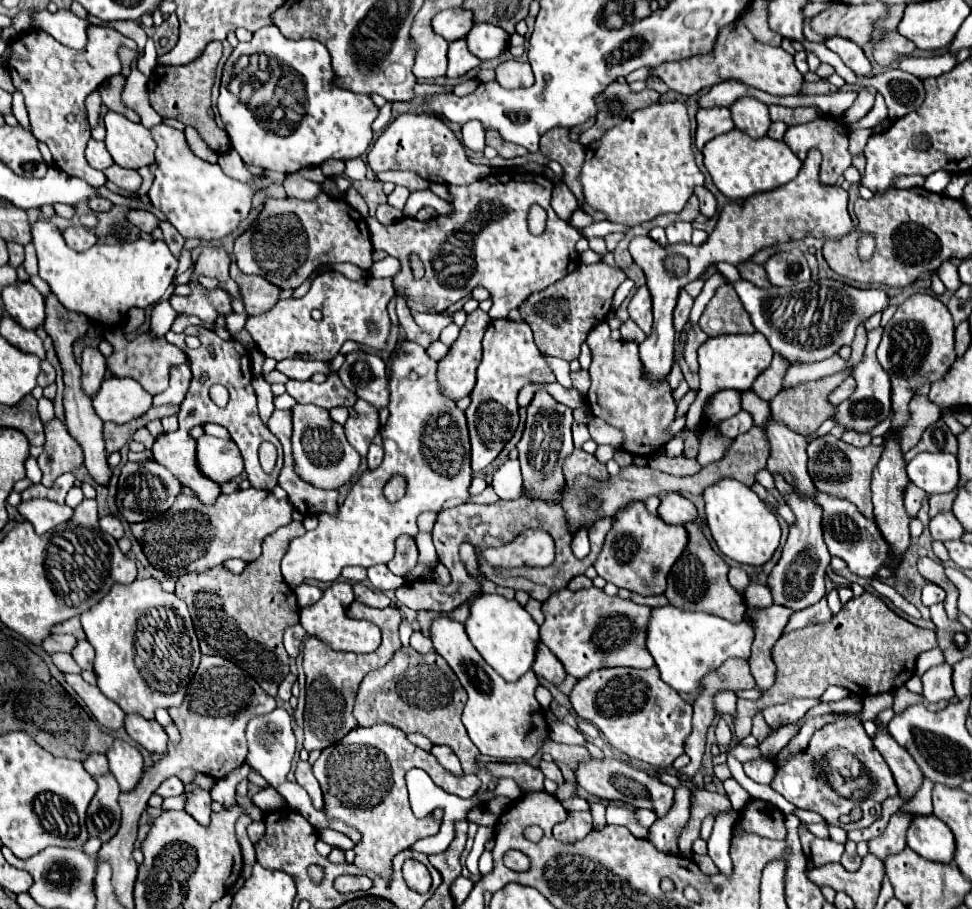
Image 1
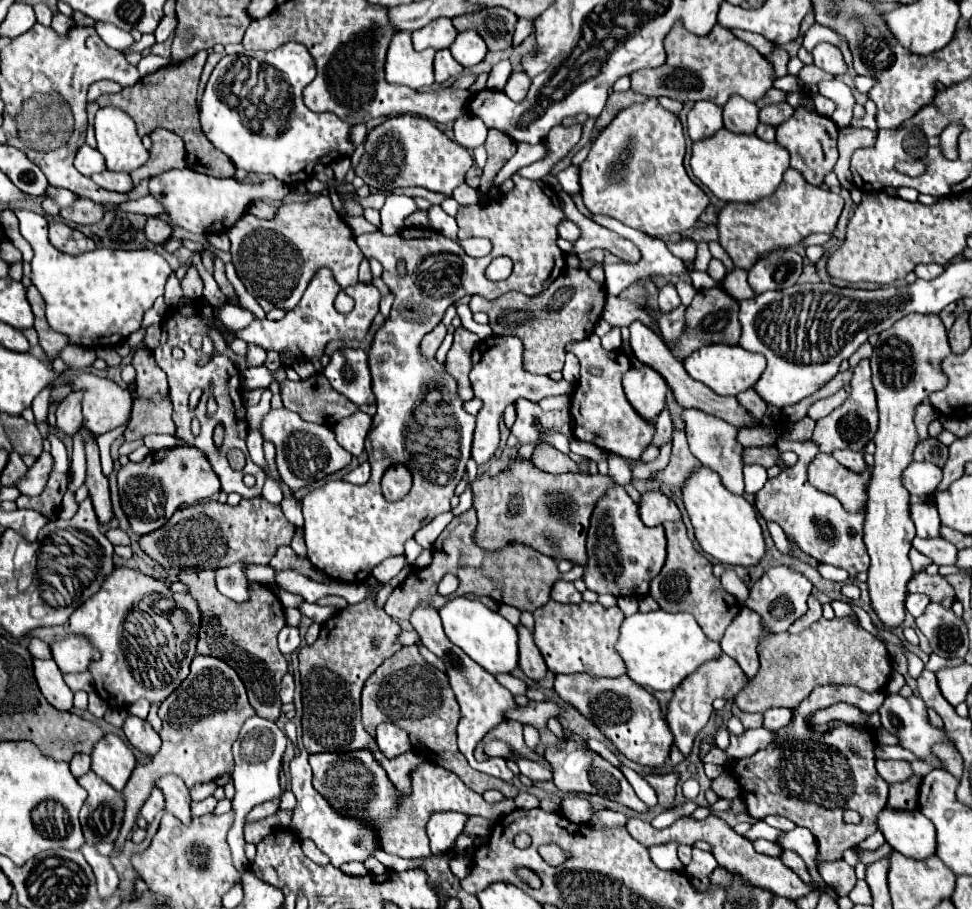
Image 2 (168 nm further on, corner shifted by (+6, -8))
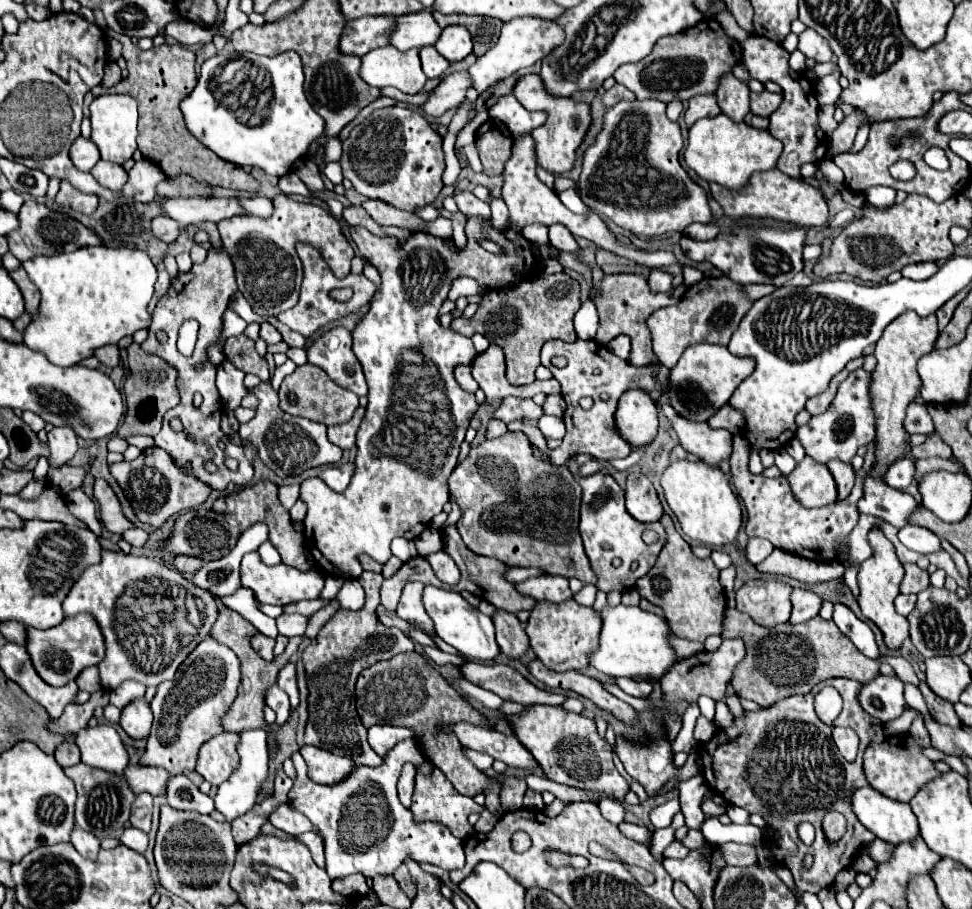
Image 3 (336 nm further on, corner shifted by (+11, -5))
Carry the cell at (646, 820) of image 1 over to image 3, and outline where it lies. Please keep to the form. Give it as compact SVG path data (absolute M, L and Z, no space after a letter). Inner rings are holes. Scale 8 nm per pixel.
M669 800L669 802L661 804L661 806L655 806L655 808L651 810L651 824L653 824L655 828L665 828L665 826L671 824L673 816L675 816L679 810L681 810L681 808L679 808L679 800Z

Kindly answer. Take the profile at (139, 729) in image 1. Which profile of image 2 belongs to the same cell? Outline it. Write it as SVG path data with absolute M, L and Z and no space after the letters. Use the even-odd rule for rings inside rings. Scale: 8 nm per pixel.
M128 715L122 729L124 729L126 739L138 751L142 751L146 755L156 755L156 751L160 749L160 735L152 729L152 725L148 721L134 717L134 715Z

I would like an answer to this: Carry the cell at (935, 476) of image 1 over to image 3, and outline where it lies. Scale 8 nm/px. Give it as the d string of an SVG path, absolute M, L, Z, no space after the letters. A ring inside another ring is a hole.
M901 458L893 462L893 466L889 466L885 474L885 482L897 490L905 490L913 480L915 480L915 462L911 458Z

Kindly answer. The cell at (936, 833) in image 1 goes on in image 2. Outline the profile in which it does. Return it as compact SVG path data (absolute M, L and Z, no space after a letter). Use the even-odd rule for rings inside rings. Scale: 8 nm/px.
M884 807L878 813L876 825L894 851L912 859L926 859L936 855L934 825L918 809L898 811Z

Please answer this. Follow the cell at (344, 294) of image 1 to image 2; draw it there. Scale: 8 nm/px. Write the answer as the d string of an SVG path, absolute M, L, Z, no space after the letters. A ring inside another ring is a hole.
M322 267L312 277L308 289L302 295L302 301L298 303L298 307L294 307L290 313L286 313L284 319L280 319L280 321L268 321L268 319L252 321L246 329L238 331L236 335L240 339L244 339L246 343L260 345L266 351L274 349L274 351L280 353L284 349L290 349L294 355L298 353L306 361L312 359L312 357L322 357L326 343L332 341L332 339L364 339L366 331L370 329L370 323L372 323L374 315L378 313L380 291L372 283L368 283L368 285L356 283L356 285L350 285L346 289L346 293L352 295L354 301L356 301L354 309L346 315L342 315L334 309L334 299L336 299L338 293L340 293L340 285L336 283L332 271Z

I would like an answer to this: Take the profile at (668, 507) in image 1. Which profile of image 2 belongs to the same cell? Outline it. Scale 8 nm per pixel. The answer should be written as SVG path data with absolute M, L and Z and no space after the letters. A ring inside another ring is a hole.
M648 491L640 495L638 503L638 513L644 525L656 527L662 525L664 521L680 521L680 511L676 503L666 497L662 491Z

